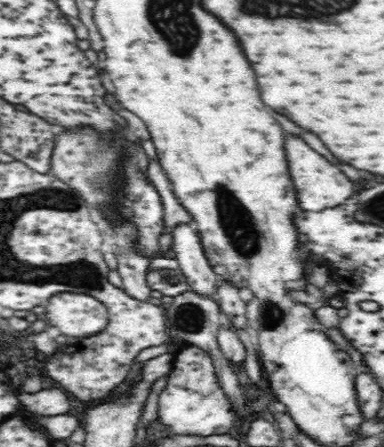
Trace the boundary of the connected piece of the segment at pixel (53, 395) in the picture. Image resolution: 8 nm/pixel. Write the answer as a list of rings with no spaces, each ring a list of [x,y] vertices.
[[[43,389],[39,394],[25,394],[19,390],[19,400],[35,416],[51,416],[53,412],[68,412],[70,407],[67,396],[59,389]]]

